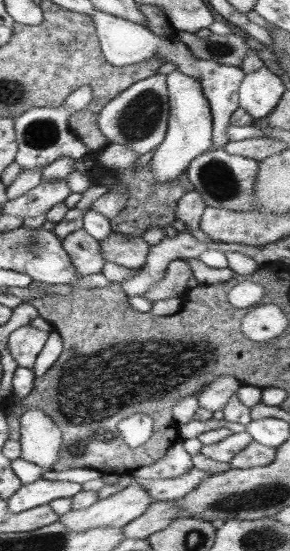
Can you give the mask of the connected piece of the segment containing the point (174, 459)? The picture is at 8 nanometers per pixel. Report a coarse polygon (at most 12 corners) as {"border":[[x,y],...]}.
{"border":[[178,439],[153,465],[132,471],[145,480],[175,479],[193,469]]}

